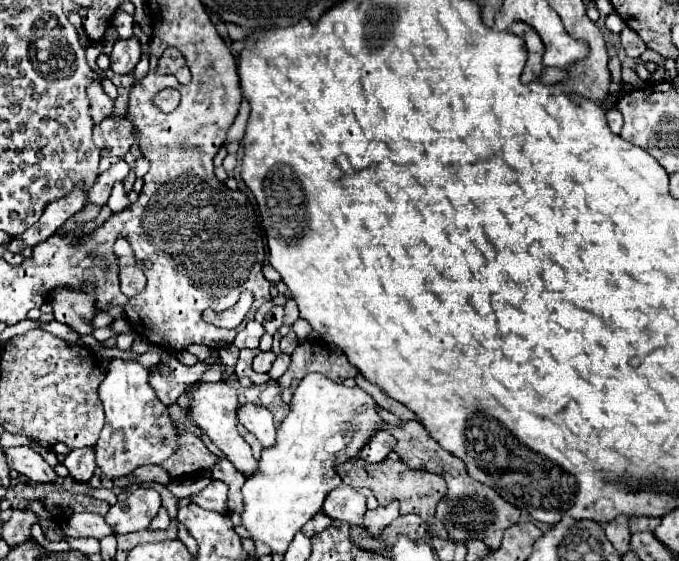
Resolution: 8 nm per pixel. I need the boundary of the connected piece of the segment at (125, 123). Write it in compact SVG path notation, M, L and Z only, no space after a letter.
M113 112L93 128L93 144L103 156L125 156L135 144L135 126L125 114Z

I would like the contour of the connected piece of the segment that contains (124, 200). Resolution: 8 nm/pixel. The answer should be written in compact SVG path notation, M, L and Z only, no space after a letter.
M115 182L107 206L109 206L113 212L121 212L121 210L125 210L129 204L131 204L131 202L129 202L129 198L127 198L127 192L123 190L123 184L121 184L121 182Z

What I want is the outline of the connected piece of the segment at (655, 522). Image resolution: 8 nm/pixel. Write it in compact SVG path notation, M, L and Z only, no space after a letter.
M631 518L631 520L629 520L629 530L631 530L631 534L637 534L637 532L653 532L653 530L659 526L659 520L661 520L661 518L653 518L653 520Z

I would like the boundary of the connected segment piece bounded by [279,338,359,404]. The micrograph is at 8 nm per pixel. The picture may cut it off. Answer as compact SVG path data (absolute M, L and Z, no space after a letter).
M305 340L295 348L287 372L279 378L281 398L285 404L291 404L299 380L303 380L309 372L325 374L333 382L343 382L359 374L359 370L347 362L347 356L329 346L325 340Z

